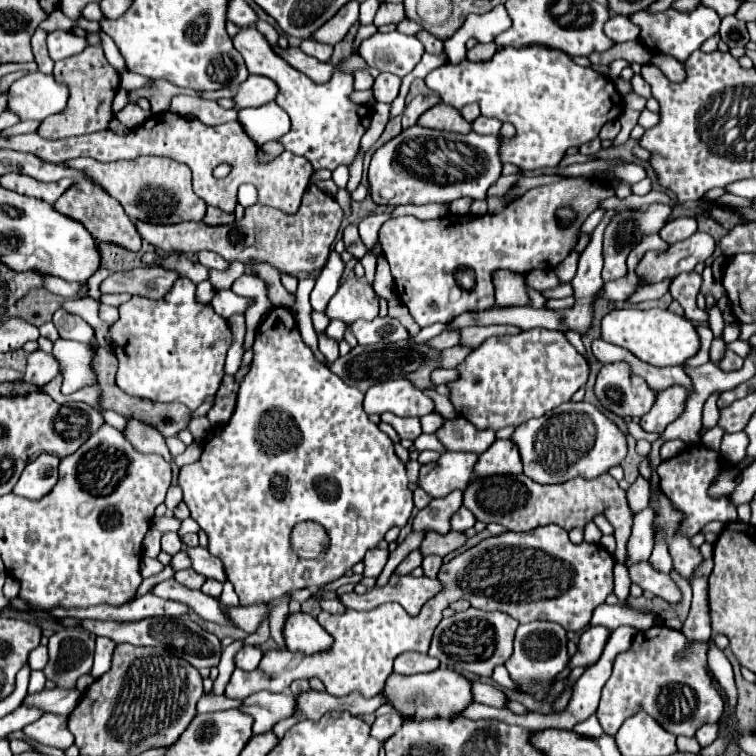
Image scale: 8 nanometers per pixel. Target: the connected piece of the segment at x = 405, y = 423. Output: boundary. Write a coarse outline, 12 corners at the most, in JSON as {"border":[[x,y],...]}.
{"border":[[384,413],[382,421],[390,423],[400,439],[416,439],[422,429],[420,421],[400,419]]}

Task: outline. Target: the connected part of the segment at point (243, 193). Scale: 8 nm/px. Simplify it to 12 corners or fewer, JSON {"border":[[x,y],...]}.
{"border":[[254,185],[238,189],[238,201],[242,207],[256,203]]}

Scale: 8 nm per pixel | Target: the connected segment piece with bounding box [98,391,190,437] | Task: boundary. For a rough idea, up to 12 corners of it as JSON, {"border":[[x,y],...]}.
{"border":[[102,391],[98,409],[138,419],[164,437],[186,429],[182,403],[132,399]]}

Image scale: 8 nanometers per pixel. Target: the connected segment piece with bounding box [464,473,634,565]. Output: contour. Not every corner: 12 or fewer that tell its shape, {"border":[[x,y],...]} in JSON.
{"border":[[606,473],[540,485],[526,475],[472,479],[464,505],[482,523],[530,531],[614,527],[626,565],[632,509]]}

